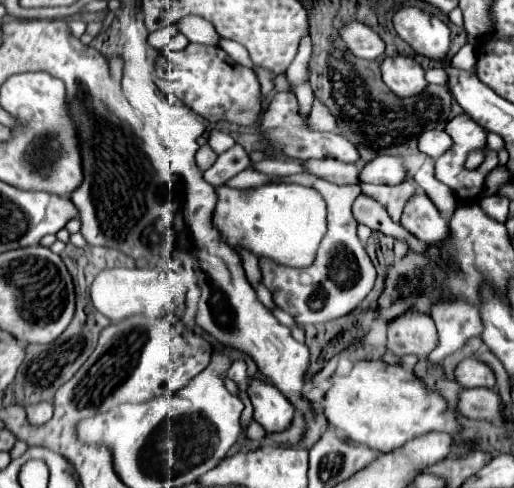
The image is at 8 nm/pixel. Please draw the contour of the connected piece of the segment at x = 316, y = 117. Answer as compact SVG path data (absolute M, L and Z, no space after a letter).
M315 100L315 104L313 104L313 112L309 116L307 126L311 130L319 130L319 132L337 132L335 116L331 116L329 110L319 100Z

